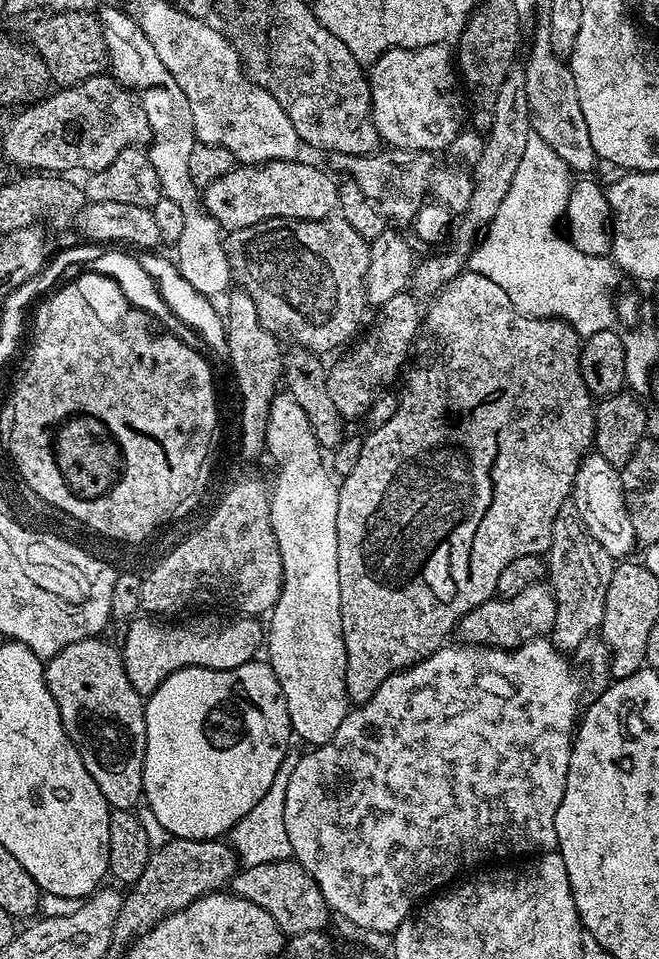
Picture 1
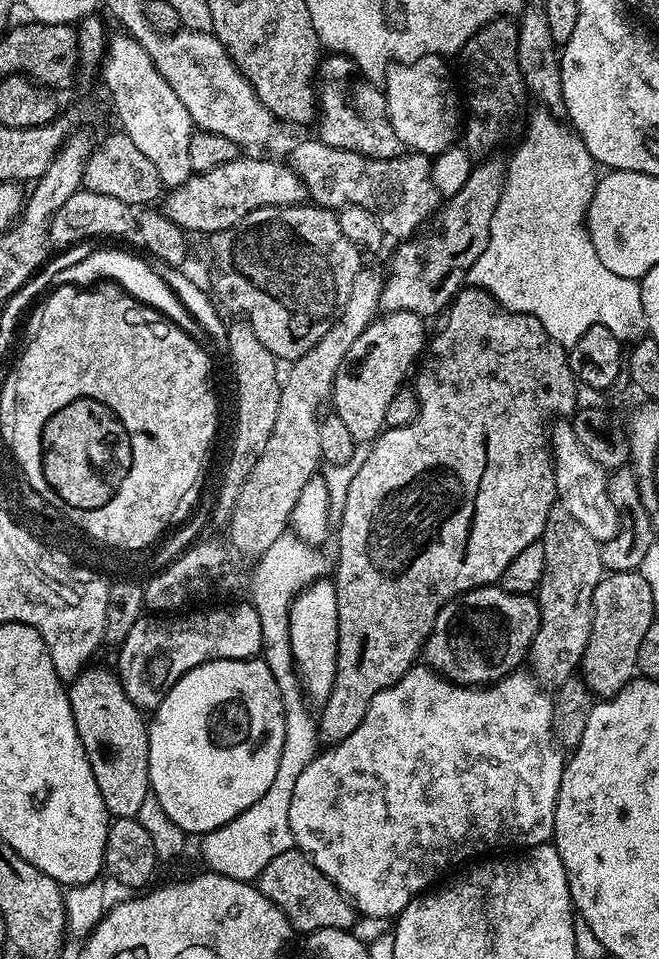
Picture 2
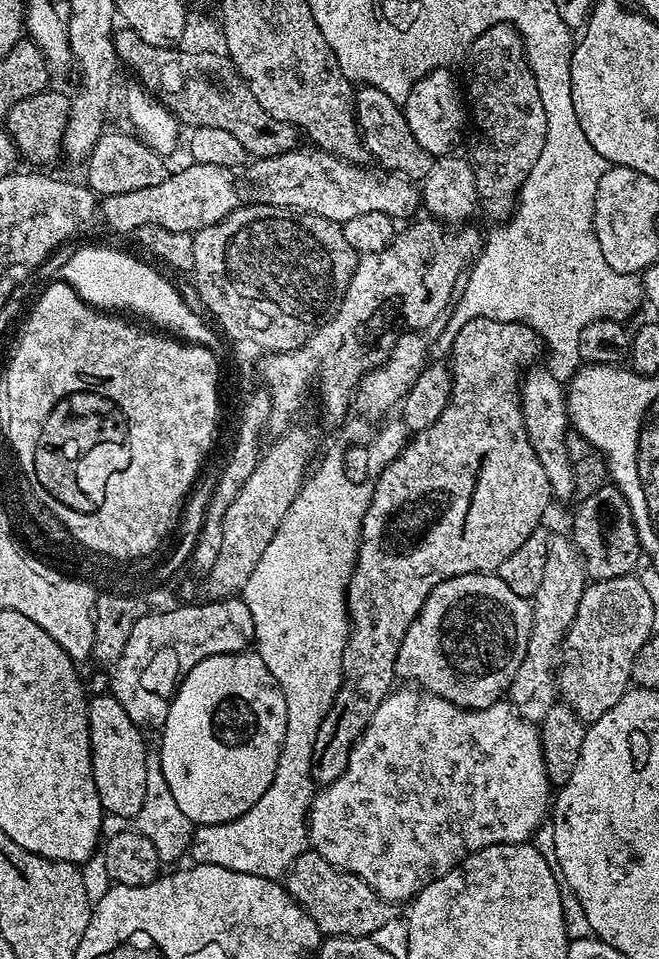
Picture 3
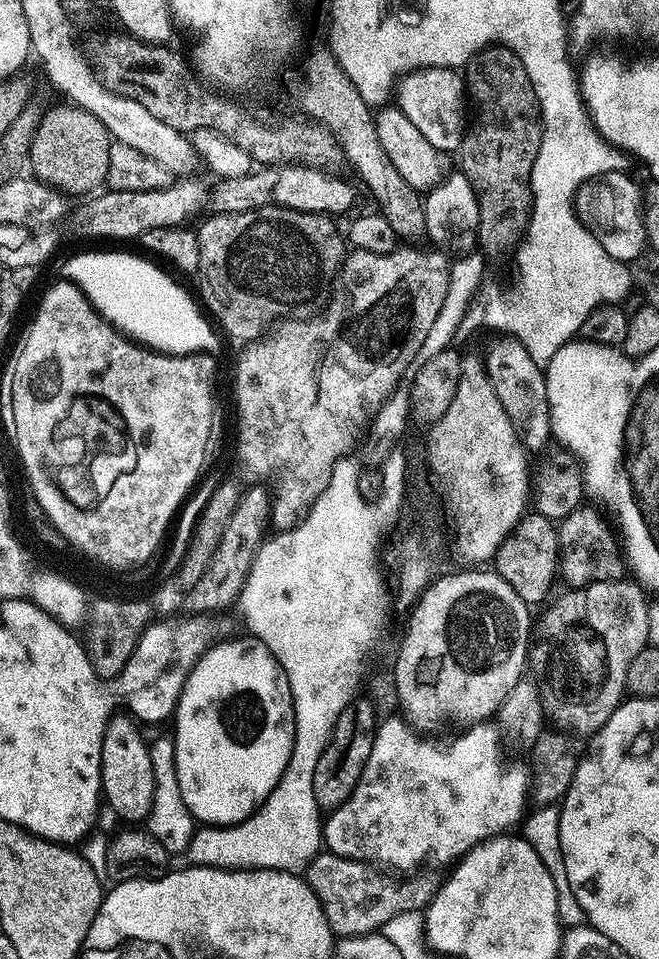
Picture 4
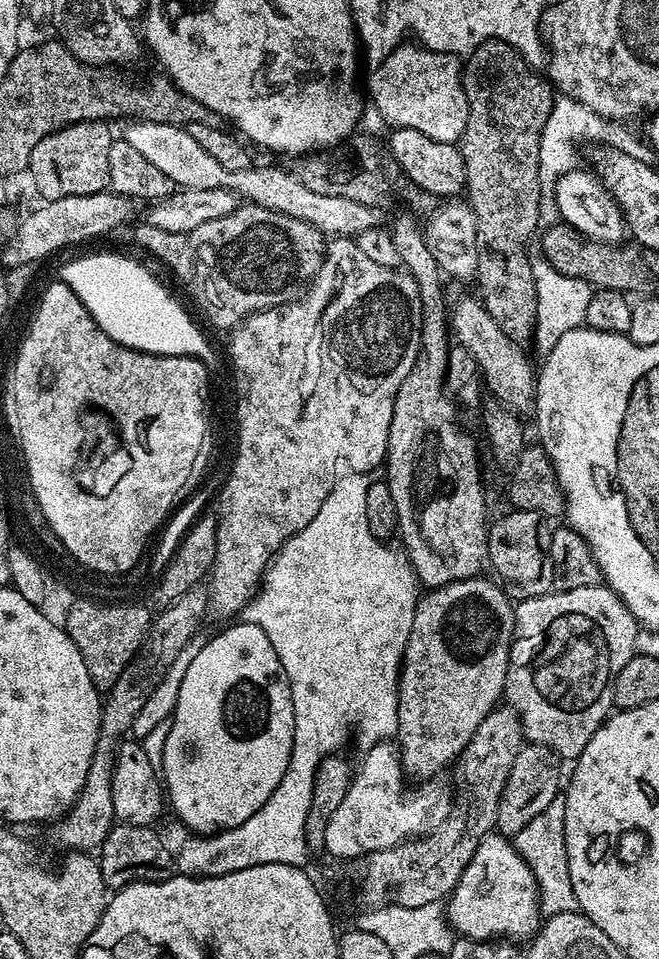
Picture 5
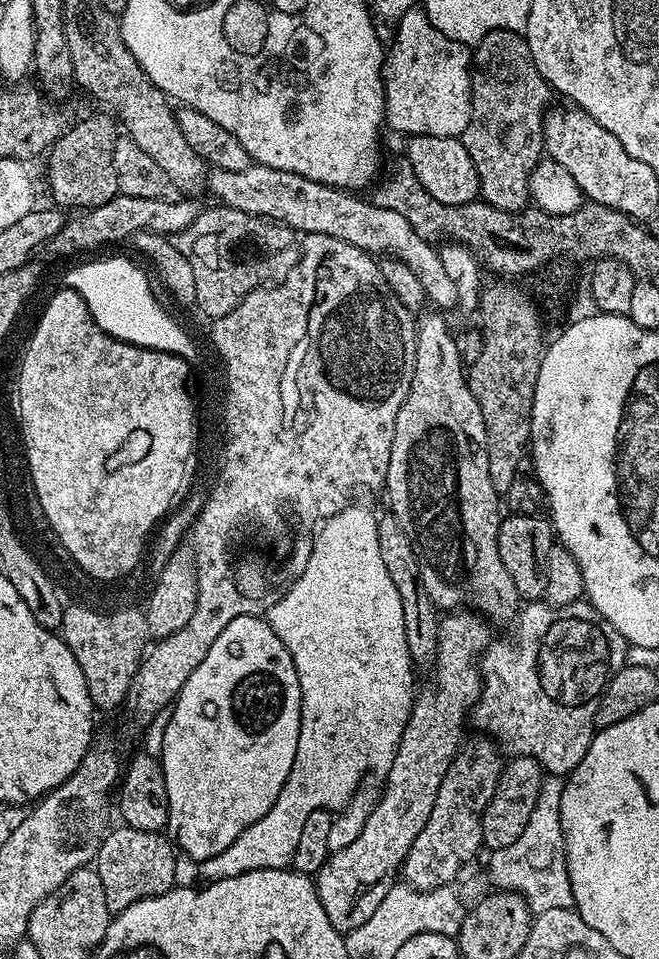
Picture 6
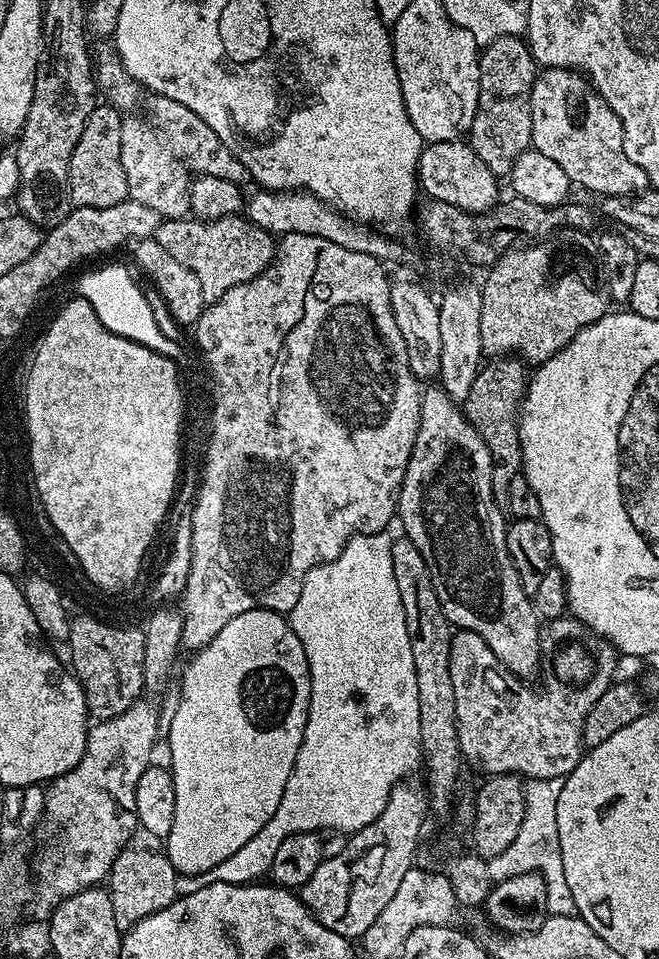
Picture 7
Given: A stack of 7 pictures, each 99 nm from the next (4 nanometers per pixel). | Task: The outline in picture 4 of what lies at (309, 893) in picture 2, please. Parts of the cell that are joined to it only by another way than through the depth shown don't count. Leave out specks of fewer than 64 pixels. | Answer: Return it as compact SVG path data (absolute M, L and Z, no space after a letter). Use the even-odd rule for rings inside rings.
M327 850L321 851L308 865L307 882L314 890L328 924L337 937L367 936L381 929L388 919L402 911L427 909L436 894L438 880L432 876L412 876L409 880L395 880L384 872L387 871L371 863L334 856Z

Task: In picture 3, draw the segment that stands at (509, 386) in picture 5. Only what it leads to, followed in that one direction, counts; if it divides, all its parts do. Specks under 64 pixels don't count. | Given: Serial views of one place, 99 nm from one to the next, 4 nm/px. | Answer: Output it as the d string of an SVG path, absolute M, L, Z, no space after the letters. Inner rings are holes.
M532 366L523 373L520 382L520 409L526 426L526 434L530 438L530 446L534 446L534 454L538 454L538 462L542 462L542 470L546 479L550 481L552 495L555 499L566 500L575 495L576 470L574 459L568 453L568 432L570 433L570 421L568 418L568 401L566 388L561 381L554 378L554 374L547 366Z

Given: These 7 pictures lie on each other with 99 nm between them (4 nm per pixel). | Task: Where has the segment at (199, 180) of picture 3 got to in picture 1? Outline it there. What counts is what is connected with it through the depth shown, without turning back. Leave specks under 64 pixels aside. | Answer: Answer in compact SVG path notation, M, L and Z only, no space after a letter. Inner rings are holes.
M303 159L271 160L255 166L231 168L222 178L210 182L202 190L204 208L220 223L221 229L245 228L263 220L321 220L333 215L338 208L338 184L331 171L323 172L312 164L303 164Z

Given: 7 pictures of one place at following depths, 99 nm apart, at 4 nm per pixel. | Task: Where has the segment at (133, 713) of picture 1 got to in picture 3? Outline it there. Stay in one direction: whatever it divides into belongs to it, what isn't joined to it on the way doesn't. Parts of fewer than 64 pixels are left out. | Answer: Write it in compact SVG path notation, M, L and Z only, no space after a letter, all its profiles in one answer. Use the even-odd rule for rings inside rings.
M105 694L105 696L92 696L88 701L88 737L90 738L90 746L92 747L92 777L94 778L94 786L96 787L96 793L98 798L101 799L101 806L103 811L110 817L112 816L127 816L127 818L133 818L138 814L138 810L141 809L142 802L146 797L146 758L150 751L149 745L144 745L145 733L140 729L138 725L135 725L126 710L122 708L122 702L118 701L111 694Z

